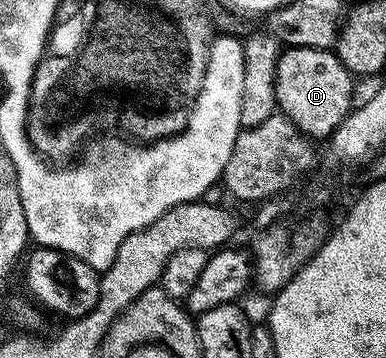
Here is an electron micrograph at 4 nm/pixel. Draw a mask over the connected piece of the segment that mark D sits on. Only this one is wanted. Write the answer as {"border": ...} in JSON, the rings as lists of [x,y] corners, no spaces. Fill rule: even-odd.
{"border":[[[301,48],[284,49],[275,73],[275,102],[298,130],[312,141],[328,139],[347,118],[352,109],[356,79],[331,50]]]}

